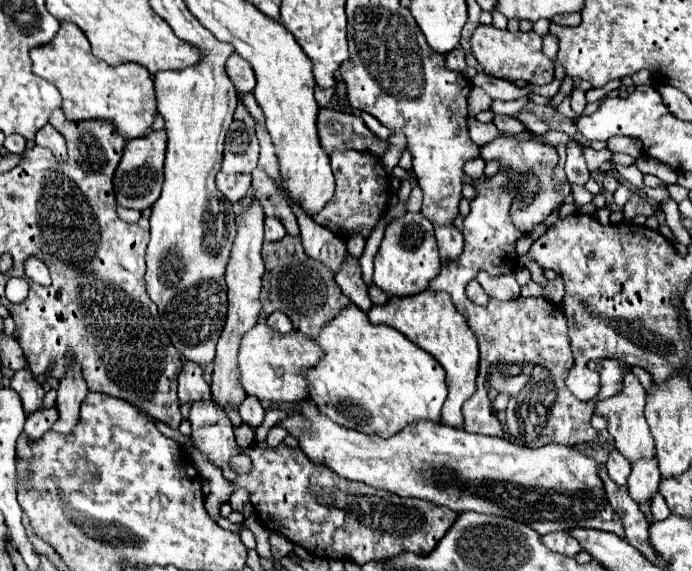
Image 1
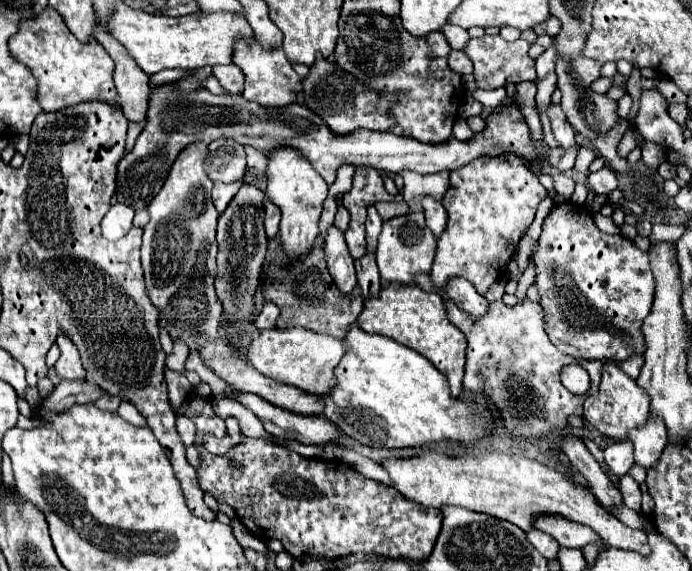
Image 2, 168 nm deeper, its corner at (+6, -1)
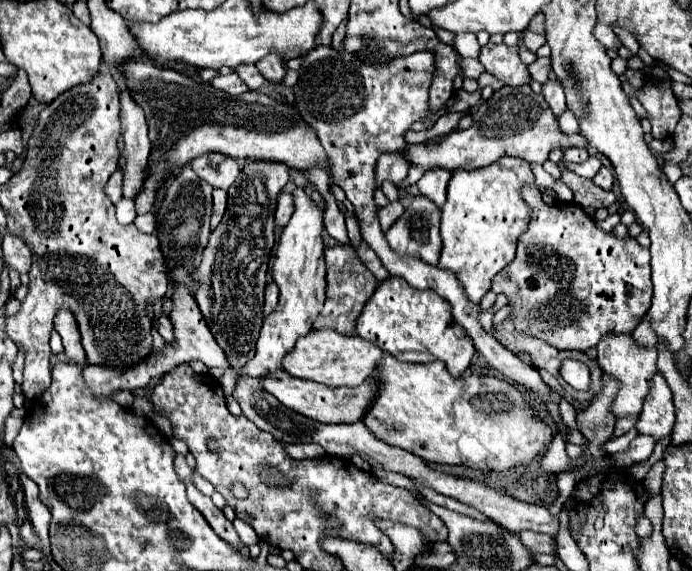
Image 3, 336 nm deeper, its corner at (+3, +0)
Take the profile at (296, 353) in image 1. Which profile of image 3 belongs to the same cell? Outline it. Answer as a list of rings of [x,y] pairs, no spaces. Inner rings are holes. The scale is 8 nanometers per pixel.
[[[321,329],[303,335],[303,339],[295,343],[295,347],[285,355],[281,363],[287,373],[299,379],[309,379],[329,387],[357,387],[375,371],[375,365],[379,363],[381,355],[383,351],[375,343],[365,341],[359,335],[345,337],[333,329]]]

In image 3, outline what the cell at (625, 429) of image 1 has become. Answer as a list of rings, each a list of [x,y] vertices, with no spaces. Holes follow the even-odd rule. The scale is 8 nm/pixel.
[[[605,335],[597,345],[597,361],[605,375],[619,383],[617,395],[609,407],[615,419],[639,415],[643,399],[649,393],[649,383],[657,371],[657,347],[637,347],[631,335]]]

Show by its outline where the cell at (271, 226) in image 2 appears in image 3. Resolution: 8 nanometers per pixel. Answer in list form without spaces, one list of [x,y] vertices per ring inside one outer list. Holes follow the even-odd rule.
[[[281,193],[279,201],[277,201],[277,211],[275,211],[275,225],[277,227],[285,227],[287,221],[293,215],[293,195],[289,193]]]

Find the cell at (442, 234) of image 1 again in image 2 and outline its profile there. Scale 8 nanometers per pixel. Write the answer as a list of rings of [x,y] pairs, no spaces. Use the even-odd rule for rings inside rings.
[[[424,196],[422,206],[424,206],[428,228],[434,232],[434,236],[440,236],[442,230],[446,228],[446,222],[448,222],[448,214],[446,214],[442,202],[434,200],[432,196]]]

